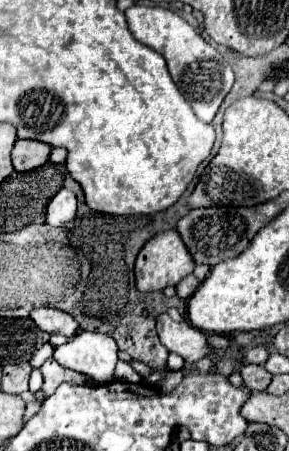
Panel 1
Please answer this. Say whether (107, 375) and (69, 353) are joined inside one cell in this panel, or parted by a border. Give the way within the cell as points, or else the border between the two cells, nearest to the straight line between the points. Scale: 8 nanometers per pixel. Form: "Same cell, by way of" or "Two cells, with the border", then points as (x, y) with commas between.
Same cell, by way of (87, 365)

